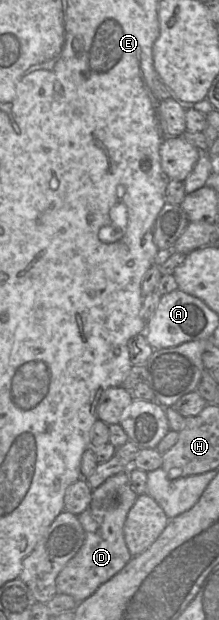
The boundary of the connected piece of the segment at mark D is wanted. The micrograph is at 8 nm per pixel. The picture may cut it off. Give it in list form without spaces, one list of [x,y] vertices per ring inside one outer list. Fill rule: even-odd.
[[[126,471],[109,477],[92,491],[90,504],[78,515],[85,532],[83,545],[58,574],[56,578],[57,593],[68,594],[77,602],[81,602],[91,596],[129,562],[132,555],[125,542],[124,524],[136,498],[137,494],[132,489]]]

